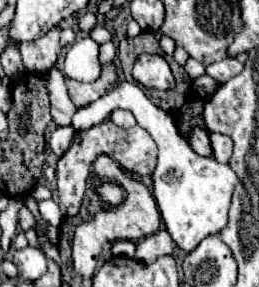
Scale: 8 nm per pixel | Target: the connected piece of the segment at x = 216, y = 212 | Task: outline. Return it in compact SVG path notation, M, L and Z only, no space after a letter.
M120 82L116 88L112 88L106 96L98 98L94 104L88 104L86 108L78 108L78 112L72 118L72 128L86 130L96 124L102 124L116 108L130 110L136 122L144 130L148 130L148 134L154 138L158 146L158 164L152 174L154 198L174 244L184 252L192 252L206 236L218 234L226 226L230 198L234 186L240 182L238 176L228 164L220 164L212 156L208 158L198 156L190 148L188 140L178 132L174 124L174 116L154 106L144 96L144 92L132 82Z

